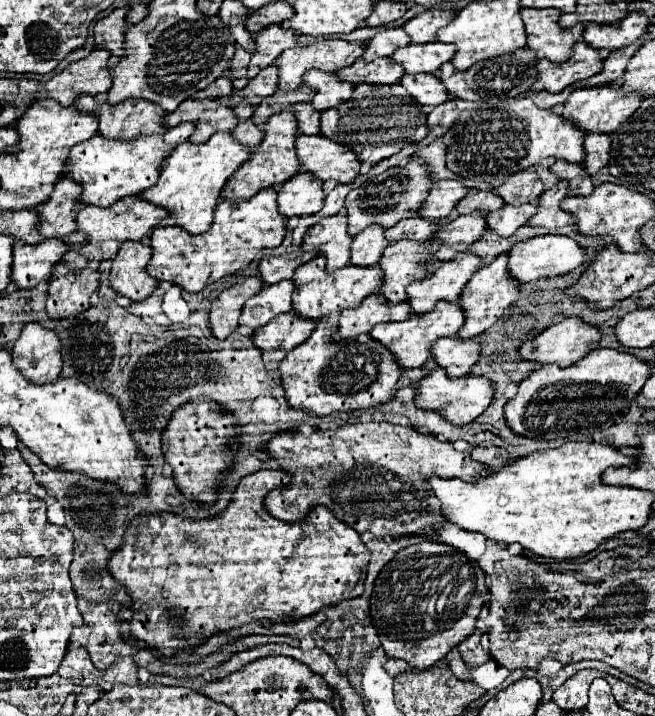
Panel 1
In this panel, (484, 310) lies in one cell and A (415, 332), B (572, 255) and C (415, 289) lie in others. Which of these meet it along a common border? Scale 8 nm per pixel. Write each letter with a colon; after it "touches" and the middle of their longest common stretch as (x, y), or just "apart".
A: touches (463, 315)
B: touches (508, 272)
C: touches (467, 282)

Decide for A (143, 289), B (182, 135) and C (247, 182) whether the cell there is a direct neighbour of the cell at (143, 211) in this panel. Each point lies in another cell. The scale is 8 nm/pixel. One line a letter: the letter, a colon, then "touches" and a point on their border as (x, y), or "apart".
A: touches (121, 245)
B: touches (112, 204)
C: apart

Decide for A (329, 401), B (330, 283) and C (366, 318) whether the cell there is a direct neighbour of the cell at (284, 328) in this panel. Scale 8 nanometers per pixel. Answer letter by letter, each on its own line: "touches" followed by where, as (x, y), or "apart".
A: touches (305, 339)
B: touches (303, 317)
C: apart

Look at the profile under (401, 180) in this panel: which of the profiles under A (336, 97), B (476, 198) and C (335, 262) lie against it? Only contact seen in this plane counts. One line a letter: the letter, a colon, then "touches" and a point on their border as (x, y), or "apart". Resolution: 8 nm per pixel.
A: apart
B: apart
C: touches (347, 226)

